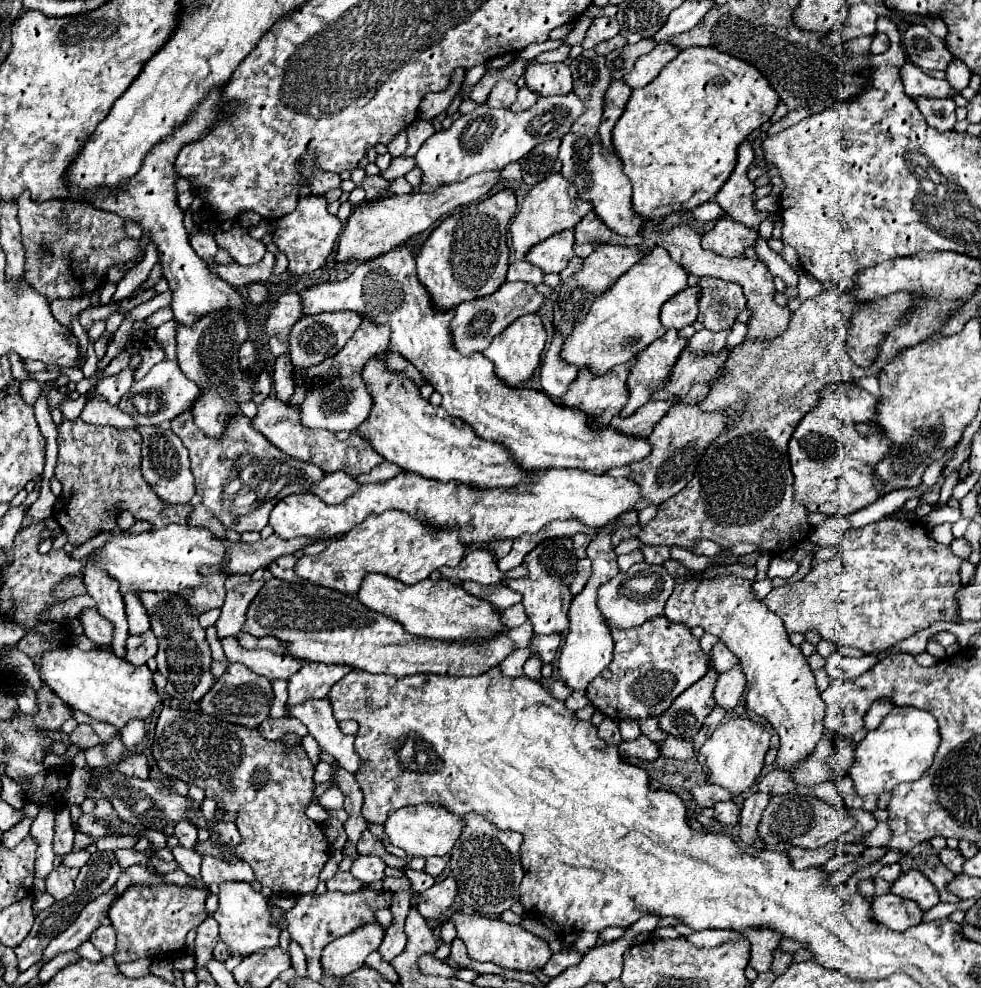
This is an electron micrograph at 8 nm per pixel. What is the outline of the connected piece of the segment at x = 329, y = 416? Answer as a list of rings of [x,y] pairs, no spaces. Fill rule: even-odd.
[[[357,370],[349,376],[341,376],[339,380],[329,382],[329,390],[319,390],[319,392],[307,390],[305,400],[299,406],[299,412],[301,412],[301,424],[305,424],[307,428],[325,428],[329,432],[341,432],[341,430],[353,432],[369,416],[371,408],[373,408],[373,398],[361,376],[361,370]]]

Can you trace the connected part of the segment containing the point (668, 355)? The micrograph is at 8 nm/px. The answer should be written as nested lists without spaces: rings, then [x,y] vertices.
[[[671,328],[649,344],[633,362],[627,378],[627,390],[629,400],[619,412],[621,416],[631,416],[639,406],[649,402],[651,388],[657,388],[663,384],[663,380],[669,376],[669,368],[675,364],[679,354],[685,350],[687,340],[679,338],[677,330]]]

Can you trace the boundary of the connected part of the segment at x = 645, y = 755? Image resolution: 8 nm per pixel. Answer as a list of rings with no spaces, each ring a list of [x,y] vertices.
[[[641,734],[635,740],[621,742],[619,752],[633,756],[633,758],[639,758],[639,760],[655,760],[655,758],[659,758],[659,744],[651,742],[647,736]]]

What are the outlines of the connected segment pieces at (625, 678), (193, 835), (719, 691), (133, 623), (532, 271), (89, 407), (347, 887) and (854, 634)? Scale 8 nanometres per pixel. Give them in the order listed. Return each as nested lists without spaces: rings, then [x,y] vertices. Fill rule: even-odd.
[[[665,616],[651,618],[639,628],[611,630],[611,634],[615,640],[613,660],[585,692],[591,704],[615,722],[659,716],[681,692],[701,680],[709,670],[709,656],[699,648],[699,640],[691,630]]]
[[[181,820],[175,824],[175,836],[179,840],[179,845],[193,848],[193,844],[197,842],[197,828],[191,822]]]
[[[735,664],[731,670],[719,674],[713,698],[719,706],[723,706],[725,710],[731,710],[737,706],[743,690],[745,690],[745,674],[741,666]]]
[[[125,592],[123,594],[123,602],[125,602],[125,614],[129,620],[129,634],[139,634],[139,632],[147,632],[149,626],[149,614],[145,610],[145,606],[139,600],[137,592]]]
[[[521,260],[521,262],[509,264],[507,280],[509,280],[509,282],[531,282],[531,284],[541,284],[541,282],[543,282],[543,272],[539,272],[539,268],[535,268],[535,266],[529,264],[527,260]]]
[[[89,400],[81,412],[81,420],[93,424],[111,424],[117,428],[137,428],[137,422],[119,410],[117,406],[107,404],[107,400]]]
[[[337,872],[331,880],[325,882],[327,890],[337,890],[337,892],[343,892],[343,894],[349,894],[349,892],[357,892],[361,890],[361,882],[355,880],[349,872]]]
[[[883,518],[865,528],[845,532],[841,540],[841,550],[833,558],[817,562],[813,570],[793,586],[785,584],[773,588],[769,596],[763,598],[763,604],[785,622],[785,630],[789,634],[805,634],[813,628],[825,640],[859,648],[865,654],[875,654],[929,628],[933,622],[955,620],[955,592],[961,586],[961,562],[961,558],[951,554],[949,546],[943,546],[929,538],[925,526],[919,520],[901,522]]]

